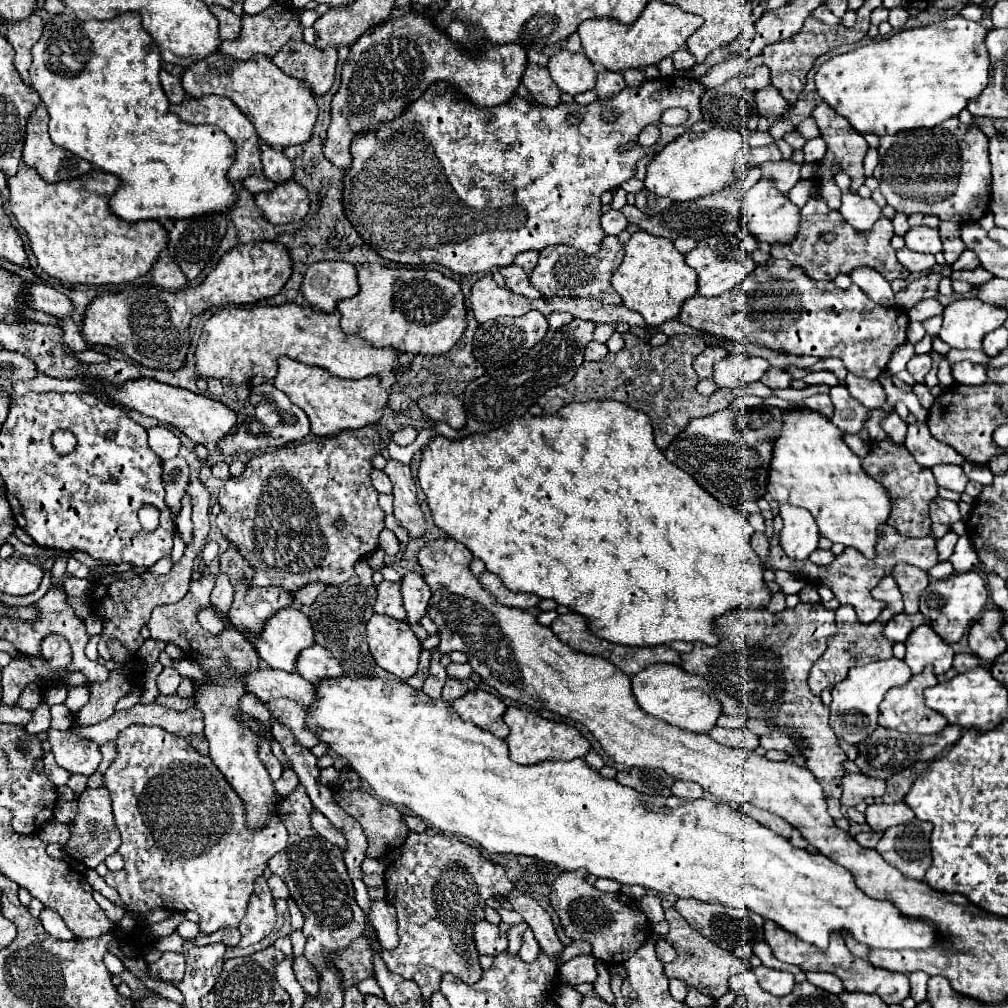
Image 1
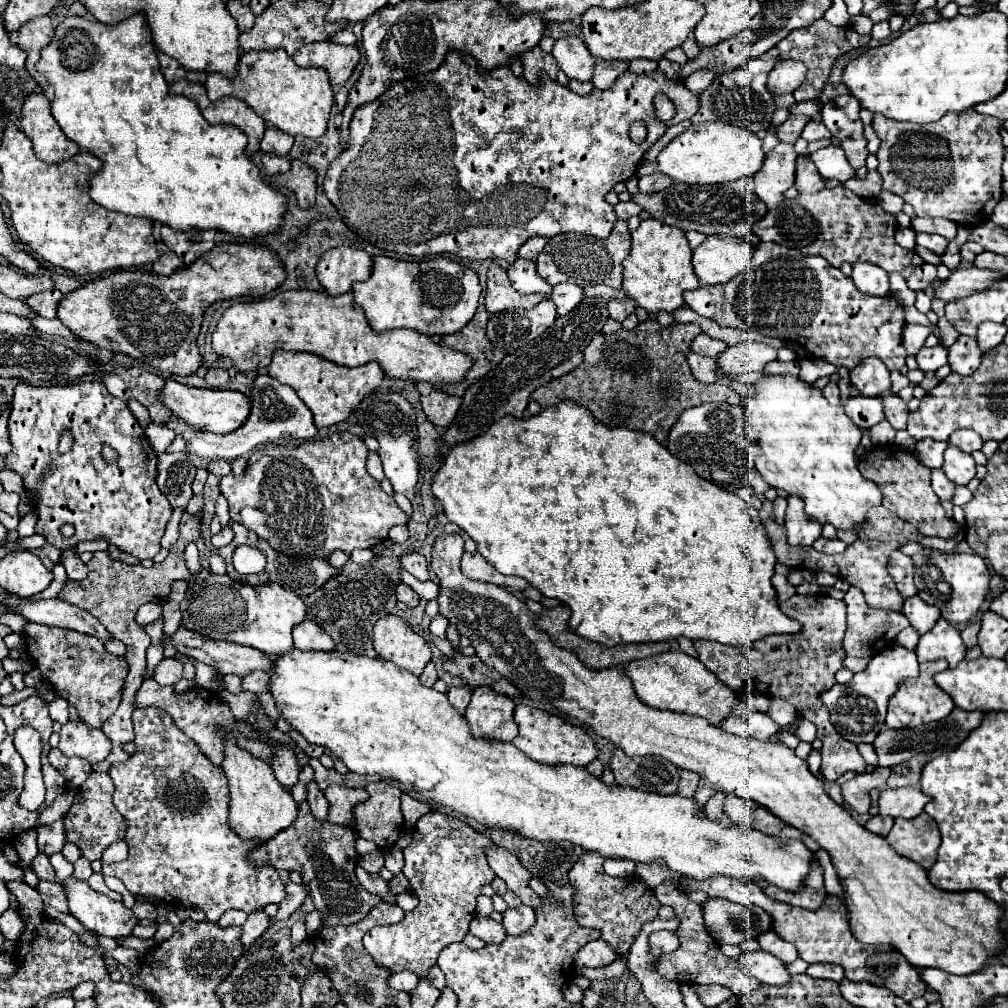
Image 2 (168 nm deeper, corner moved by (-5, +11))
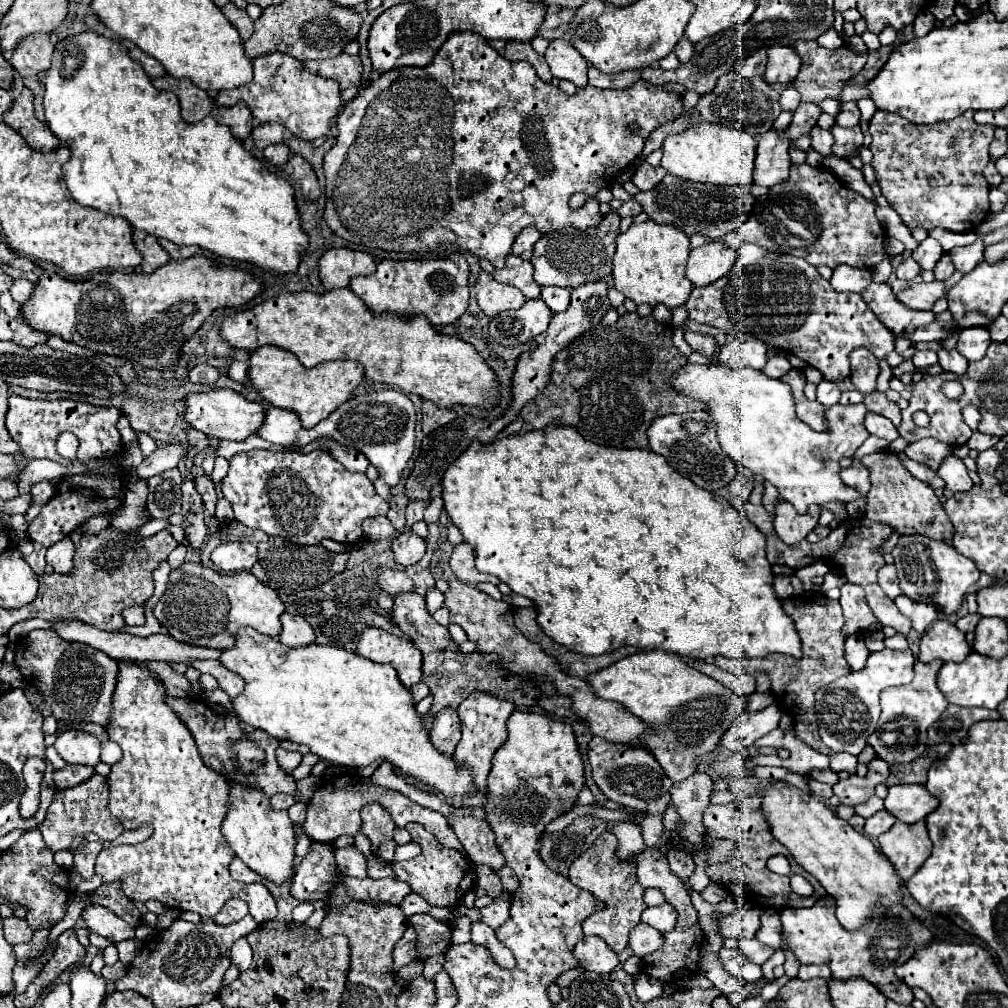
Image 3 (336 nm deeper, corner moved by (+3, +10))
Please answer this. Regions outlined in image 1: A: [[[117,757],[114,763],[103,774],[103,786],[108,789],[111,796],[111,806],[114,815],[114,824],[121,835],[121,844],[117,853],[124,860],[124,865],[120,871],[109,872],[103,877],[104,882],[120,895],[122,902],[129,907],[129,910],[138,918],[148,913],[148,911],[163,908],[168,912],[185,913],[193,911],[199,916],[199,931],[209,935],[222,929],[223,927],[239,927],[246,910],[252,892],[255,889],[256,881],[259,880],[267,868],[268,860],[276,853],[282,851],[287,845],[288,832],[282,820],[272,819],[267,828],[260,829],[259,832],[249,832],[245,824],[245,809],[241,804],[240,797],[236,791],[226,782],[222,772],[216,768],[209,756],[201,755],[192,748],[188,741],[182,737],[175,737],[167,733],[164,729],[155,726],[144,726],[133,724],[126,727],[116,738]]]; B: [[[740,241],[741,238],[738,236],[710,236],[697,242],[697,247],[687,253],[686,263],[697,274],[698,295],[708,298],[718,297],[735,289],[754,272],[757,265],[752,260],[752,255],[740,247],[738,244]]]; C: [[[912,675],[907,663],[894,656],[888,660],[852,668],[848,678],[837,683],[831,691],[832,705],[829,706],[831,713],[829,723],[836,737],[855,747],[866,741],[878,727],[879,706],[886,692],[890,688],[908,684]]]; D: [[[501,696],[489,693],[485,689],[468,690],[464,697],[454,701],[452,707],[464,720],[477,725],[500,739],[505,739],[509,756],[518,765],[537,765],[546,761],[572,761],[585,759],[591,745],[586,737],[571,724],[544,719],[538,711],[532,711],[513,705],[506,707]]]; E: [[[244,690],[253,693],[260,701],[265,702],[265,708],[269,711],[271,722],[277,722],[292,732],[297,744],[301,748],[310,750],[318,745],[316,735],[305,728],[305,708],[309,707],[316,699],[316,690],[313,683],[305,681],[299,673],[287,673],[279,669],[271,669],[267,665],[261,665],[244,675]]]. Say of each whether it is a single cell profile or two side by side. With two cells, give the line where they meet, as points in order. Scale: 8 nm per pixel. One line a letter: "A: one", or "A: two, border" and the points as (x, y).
A: one
B: one
C: one
D: two, border (507, 707), (502, 715), (502, 720), (509, 728), (505, 739)
E: two, border (265, 702), (270, 697), (286, 696), (291, 697), (305, 707)

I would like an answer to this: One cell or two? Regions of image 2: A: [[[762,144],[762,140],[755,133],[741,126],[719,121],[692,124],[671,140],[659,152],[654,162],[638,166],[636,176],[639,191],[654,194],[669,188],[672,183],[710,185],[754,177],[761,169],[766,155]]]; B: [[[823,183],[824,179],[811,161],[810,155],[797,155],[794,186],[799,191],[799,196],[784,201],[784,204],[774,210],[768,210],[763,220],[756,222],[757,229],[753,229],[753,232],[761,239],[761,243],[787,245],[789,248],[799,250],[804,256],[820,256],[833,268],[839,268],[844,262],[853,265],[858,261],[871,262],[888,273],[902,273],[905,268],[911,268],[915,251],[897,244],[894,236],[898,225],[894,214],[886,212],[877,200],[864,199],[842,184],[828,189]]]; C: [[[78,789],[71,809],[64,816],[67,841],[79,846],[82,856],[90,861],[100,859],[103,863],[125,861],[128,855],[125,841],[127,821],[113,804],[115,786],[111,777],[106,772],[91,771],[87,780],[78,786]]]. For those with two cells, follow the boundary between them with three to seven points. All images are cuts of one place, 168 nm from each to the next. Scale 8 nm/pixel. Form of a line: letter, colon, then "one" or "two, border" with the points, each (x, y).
A: two, border (638, 177), (660, 172), (672, 182)
B: one
C: two, border (124, 839), (118, 839), (111, 843), (102, 852), (101, 858)

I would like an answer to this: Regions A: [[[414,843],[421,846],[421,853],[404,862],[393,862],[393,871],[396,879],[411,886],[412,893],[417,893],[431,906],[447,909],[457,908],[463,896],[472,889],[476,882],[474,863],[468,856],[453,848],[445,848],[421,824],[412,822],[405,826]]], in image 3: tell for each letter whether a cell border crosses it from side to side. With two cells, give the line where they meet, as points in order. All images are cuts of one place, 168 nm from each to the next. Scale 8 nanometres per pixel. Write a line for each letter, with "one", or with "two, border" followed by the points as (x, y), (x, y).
A: one

